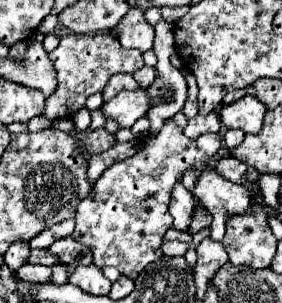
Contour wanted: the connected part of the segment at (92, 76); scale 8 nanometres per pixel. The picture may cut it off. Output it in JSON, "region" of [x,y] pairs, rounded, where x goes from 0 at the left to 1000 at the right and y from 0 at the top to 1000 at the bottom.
{"region":[[[348,109],[348,116],[234,116],[213,129],[213,149],[177,175],[177,195],[199,221],[206,294],[177,327],[163,327],[156,386],[213,393],[255,386],[277,360],[298,353],[305,320],[348,307],[376,287],[383,261],[411,241],[475,241],[511,221],[504,175],[475,162],[440,162],[397,116]]]}

